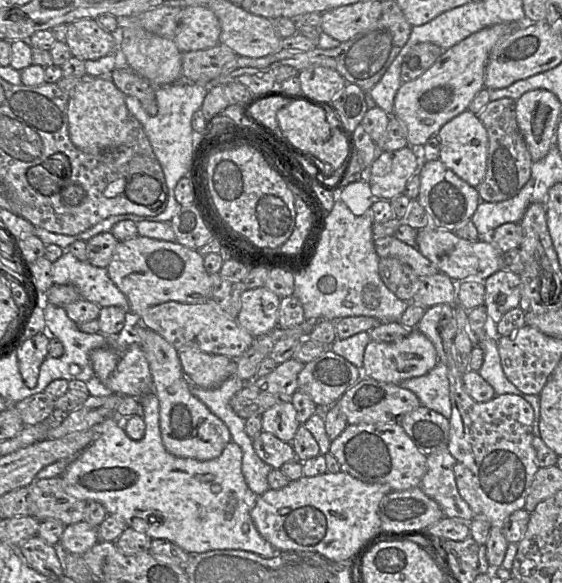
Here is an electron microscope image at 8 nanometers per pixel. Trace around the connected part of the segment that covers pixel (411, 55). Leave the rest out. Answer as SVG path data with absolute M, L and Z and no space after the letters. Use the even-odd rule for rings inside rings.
M430 42L414 45L405 55L402 62L402 81L409 82L421 76L436 62L444 51L438 45Z

